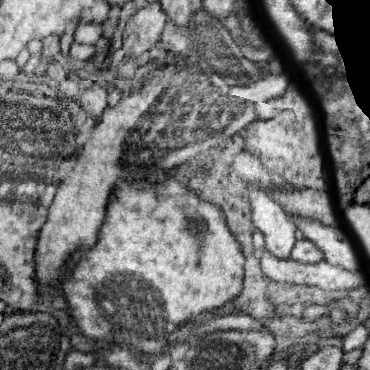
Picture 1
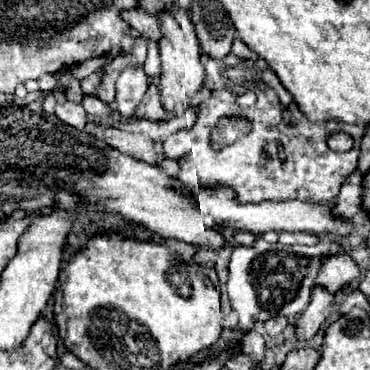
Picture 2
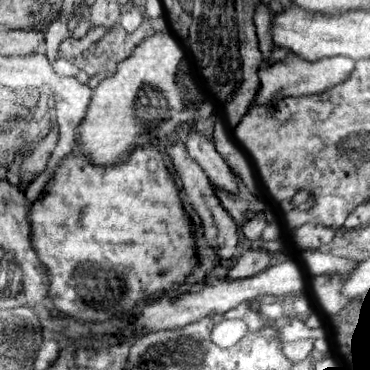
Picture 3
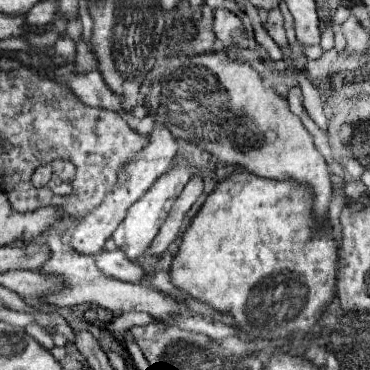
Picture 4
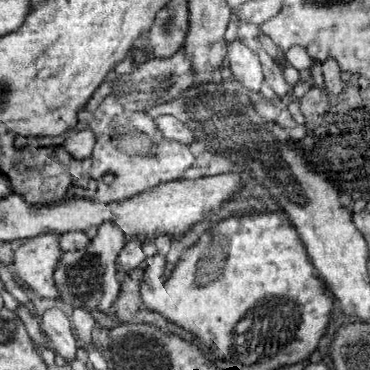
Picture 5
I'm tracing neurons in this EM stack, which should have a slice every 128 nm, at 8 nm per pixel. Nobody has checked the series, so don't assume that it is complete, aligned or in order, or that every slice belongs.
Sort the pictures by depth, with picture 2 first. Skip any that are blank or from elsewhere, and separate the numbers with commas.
2, 5, 1, 4, 3

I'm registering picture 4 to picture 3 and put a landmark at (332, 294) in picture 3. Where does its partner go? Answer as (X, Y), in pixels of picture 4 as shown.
(18, 285)

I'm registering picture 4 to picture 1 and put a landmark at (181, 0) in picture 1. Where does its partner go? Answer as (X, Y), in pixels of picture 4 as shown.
(197, 9)

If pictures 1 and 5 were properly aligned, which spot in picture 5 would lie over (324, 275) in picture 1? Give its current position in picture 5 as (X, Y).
(72, 273)

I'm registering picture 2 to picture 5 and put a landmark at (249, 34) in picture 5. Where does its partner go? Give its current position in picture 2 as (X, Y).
(130, 36)

